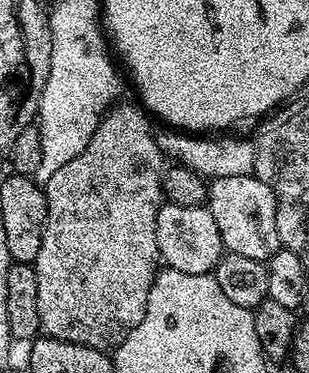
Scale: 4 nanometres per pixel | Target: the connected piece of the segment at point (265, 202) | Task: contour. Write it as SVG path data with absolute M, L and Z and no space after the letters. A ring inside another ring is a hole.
M255 174L211 181L206 207L210 214L214 214L214 222L218 222L218 230L228 252L266 262L282 246L276 225L276 196L270 186Z

